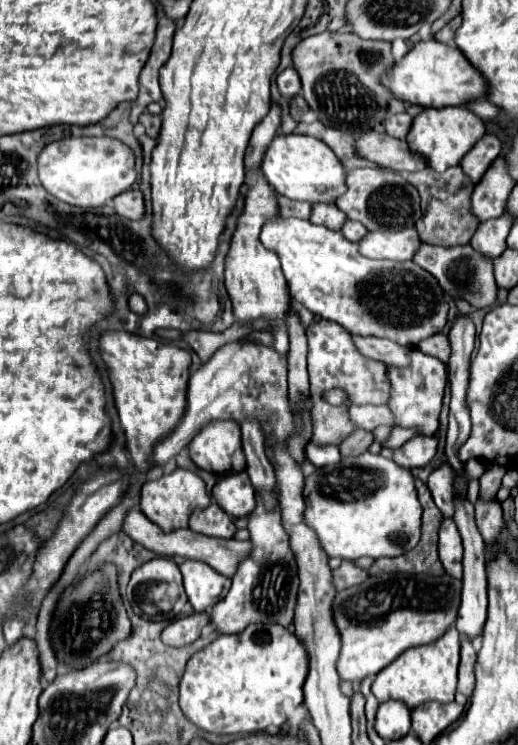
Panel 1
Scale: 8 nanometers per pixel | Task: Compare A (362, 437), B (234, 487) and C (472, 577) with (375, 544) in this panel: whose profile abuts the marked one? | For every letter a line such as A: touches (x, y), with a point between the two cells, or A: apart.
A: touches (354, 455)
B: apart
C: apart

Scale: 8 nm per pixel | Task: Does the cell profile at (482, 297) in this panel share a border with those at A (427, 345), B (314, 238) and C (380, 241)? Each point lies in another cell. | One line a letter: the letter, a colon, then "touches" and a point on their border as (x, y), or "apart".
A: apart
B: touches (431, 275)
C: touches (415, 250)

